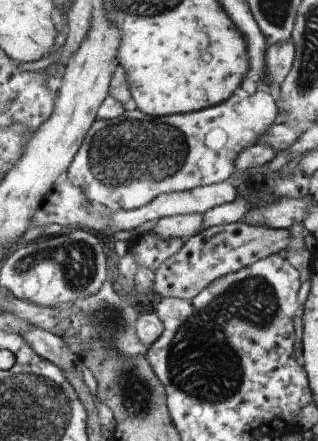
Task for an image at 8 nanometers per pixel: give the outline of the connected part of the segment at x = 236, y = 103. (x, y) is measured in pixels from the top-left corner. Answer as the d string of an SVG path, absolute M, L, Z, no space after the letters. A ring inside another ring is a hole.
M266 87L254 95L230 99L206 109L164 117L148 116L138 109L109 122L97 119L68 171L68 179L85 193L90 202L108 206L113 212L138 210L152 203L160 194L188 191L230 180L237 172L235 159L249 145L255 144L272 126L280 123L277 99Z

